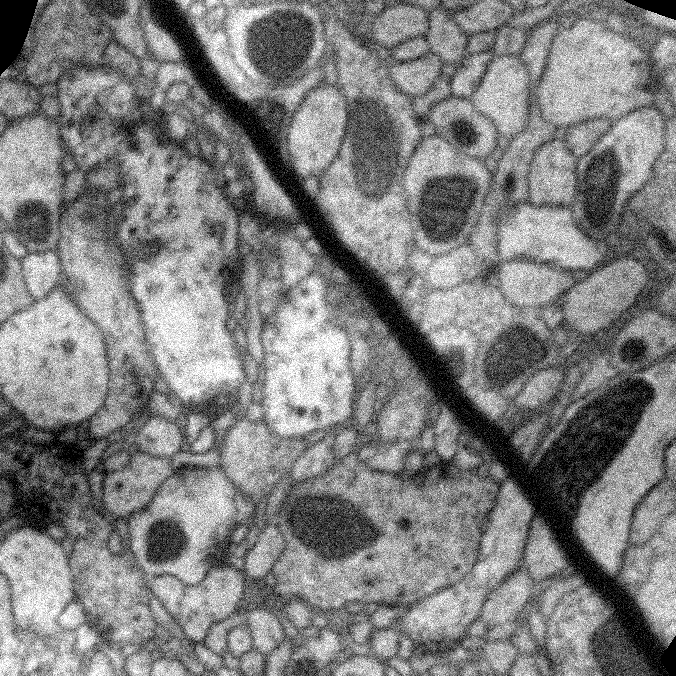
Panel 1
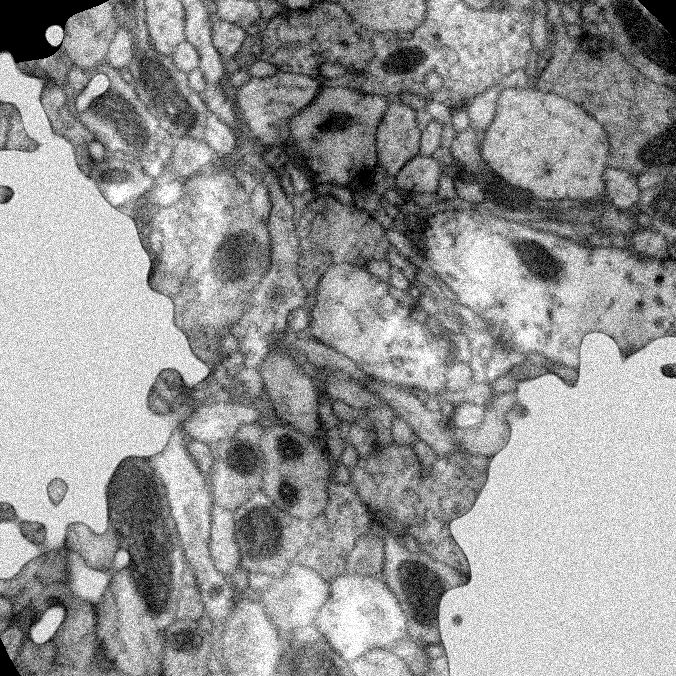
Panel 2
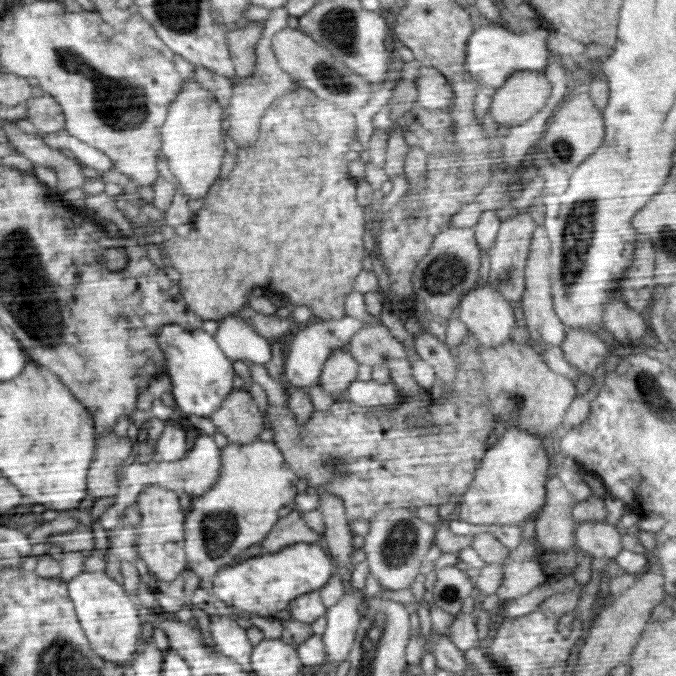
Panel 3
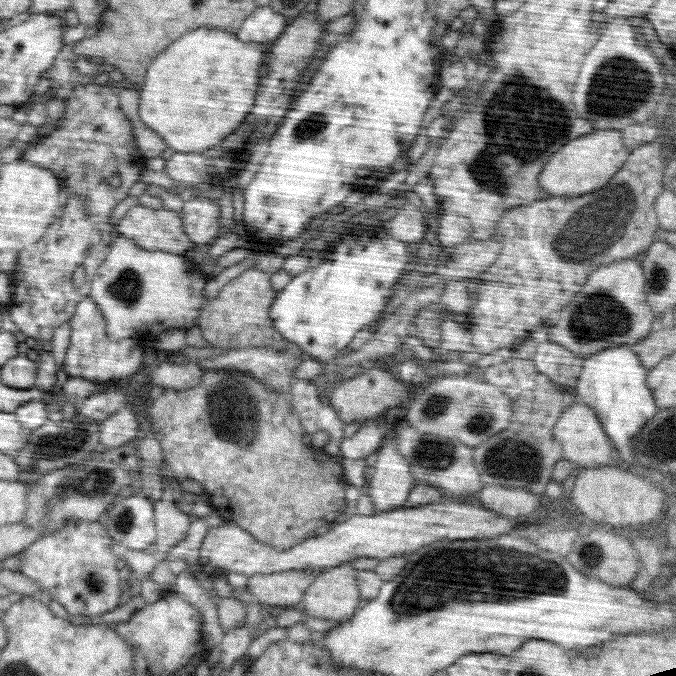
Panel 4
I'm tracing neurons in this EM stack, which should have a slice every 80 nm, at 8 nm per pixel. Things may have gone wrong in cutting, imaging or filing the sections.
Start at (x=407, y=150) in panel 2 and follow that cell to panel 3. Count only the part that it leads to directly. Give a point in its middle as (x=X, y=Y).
(x=161, y=541)

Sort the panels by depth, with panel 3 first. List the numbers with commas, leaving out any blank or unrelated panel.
3, 1, 4, 2

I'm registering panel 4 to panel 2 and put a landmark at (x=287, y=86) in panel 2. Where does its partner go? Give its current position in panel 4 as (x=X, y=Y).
(x=81, y=326)

